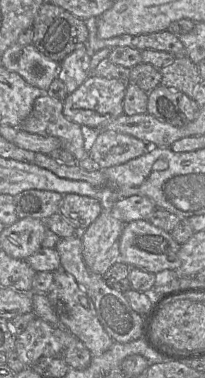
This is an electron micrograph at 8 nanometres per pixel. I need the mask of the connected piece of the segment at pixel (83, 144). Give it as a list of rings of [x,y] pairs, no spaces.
[[[46,93],[34,101],[31,113],[19,128],[28,133],[59,138],[61,148],[71,153],[76,163],[89,156],[90,136],[87,129],[66,118],[63,101]]]

